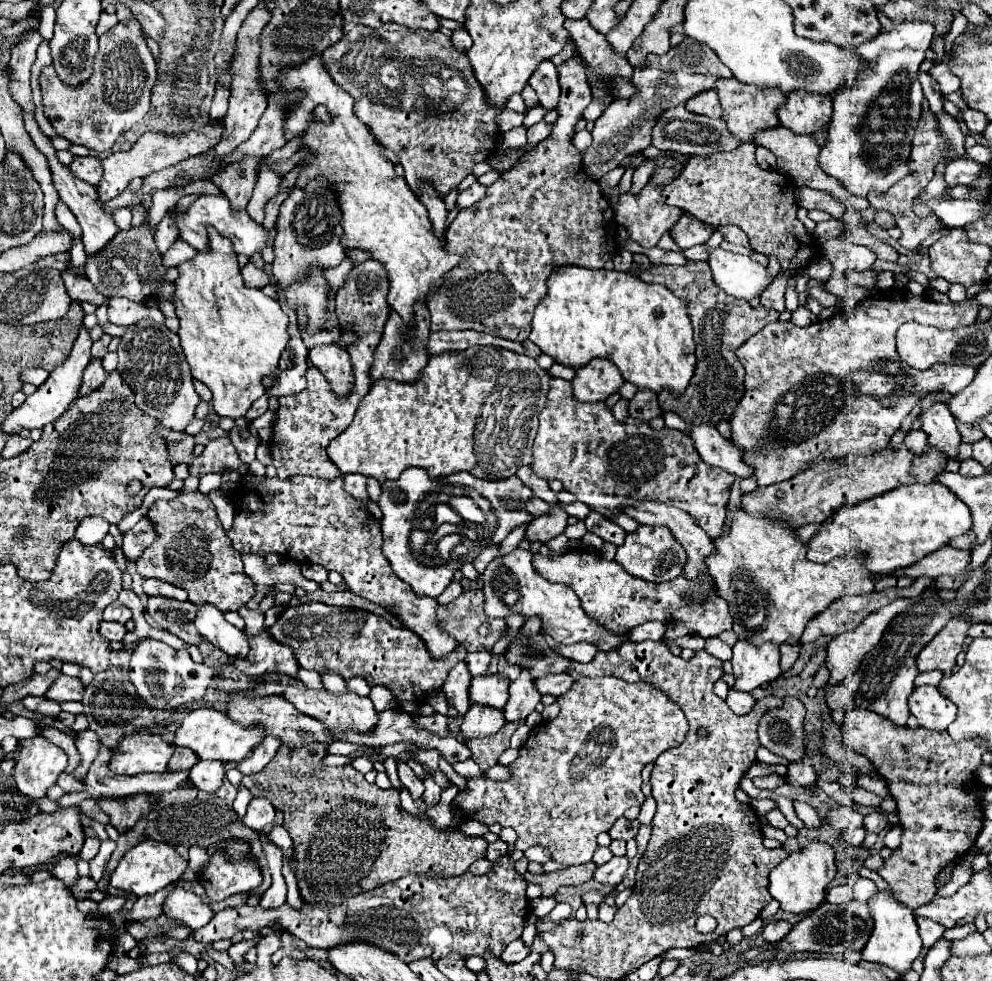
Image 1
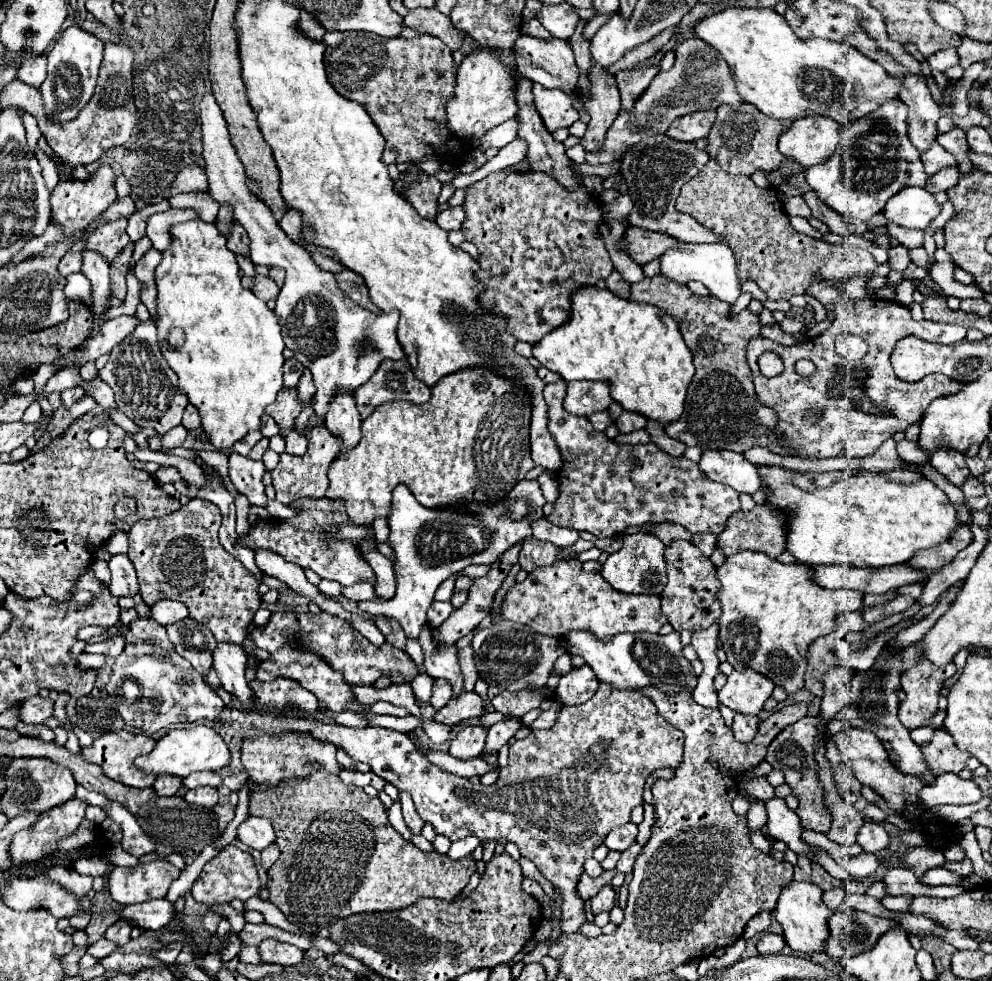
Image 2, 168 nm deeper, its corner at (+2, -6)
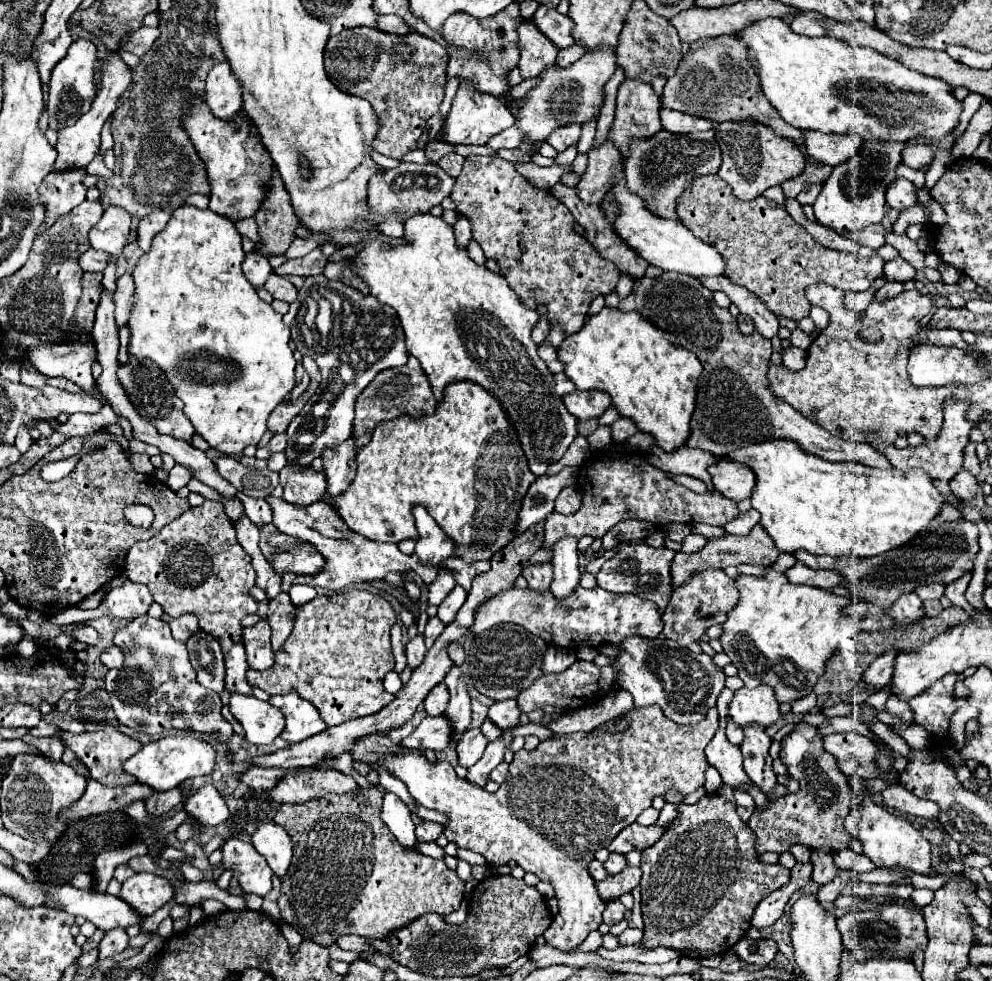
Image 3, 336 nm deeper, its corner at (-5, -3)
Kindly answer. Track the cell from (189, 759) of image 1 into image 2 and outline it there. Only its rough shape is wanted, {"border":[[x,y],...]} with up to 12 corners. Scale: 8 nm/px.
{"border":[[178,776],[156,778],[154,790],[160,796],[174,796],[182,788]]}

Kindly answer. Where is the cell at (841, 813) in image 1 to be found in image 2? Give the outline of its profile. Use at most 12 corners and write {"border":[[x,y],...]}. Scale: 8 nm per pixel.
{"border":[[818,718],[790,724],[768,746],[798,798],[802,828],[828,832],[832,818],[816,778]]}

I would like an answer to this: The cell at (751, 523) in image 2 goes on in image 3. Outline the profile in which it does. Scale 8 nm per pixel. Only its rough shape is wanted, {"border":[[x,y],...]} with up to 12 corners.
{"border":[[761,525],[747,537],[713,537],[677,553],[671,587],[729,565],[773,565],[781,551]]}

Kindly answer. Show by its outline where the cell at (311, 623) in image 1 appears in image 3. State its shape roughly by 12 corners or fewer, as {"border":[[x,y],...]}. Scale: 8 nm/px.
{"border":[[267,619],[243,629],[251,669],[273,665],[271,627]]}

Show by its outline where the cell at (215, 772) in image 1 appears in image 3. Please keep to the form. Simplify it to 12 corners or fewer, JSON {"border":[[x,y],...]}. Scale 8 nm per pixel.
{"border":[[211,783],[187,799],[185,811],[197,823],[227,821],[223,797]]}

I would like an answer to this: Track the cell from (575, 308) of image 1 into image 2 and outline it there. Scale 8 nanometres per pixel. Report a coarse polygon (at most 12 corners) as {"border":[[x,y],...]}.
{"border":[[598,286],[532,346],[624,410],[680,418],[694,376],[676,320]]}

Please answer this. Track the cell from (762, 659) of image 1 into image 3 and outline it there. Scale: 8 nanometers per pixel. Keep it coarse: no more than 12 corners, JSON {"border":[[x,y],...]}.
{"border":[[769,685],[735,691],[729,715],[741,729],[781,717]]}

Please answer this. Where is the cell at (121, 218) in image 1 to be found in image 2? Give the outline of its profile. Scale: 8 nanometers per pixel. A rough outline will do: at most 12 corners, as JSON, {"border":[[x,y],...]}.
{"border":[[127,219],[100,225],[86,248],[112,262],[130,240]]}

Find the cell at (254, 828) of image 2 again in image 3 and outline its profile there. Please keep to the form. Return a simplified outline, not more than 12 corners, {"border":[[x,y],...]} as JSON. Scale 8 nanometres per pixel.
{"border":[[267,821],[251,843],[281,879],[293,857],[291,837]]}

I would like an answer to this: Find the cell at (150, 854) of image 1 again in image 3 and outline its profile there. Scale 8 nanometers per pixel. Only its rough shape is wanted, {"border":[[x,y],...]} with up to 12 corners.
{"border":[[135,873],[119,897],[141,917],[173,899],[167,879]]}

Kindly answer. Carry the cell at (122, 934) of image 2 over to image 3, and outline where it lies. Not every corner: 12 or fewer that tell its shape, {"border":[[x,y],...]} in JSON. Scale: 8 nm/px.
{"border":[[123,929],[107,931],[99,943],[99,959],[127,949],[129,935]]}

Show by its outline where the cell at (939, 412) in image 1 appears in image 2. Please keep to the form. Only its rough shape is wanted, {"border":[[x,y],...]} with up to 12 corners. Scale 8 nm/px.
{"border":[[936,448],[930,464],[956,486],[970,478],[966,456]]}

